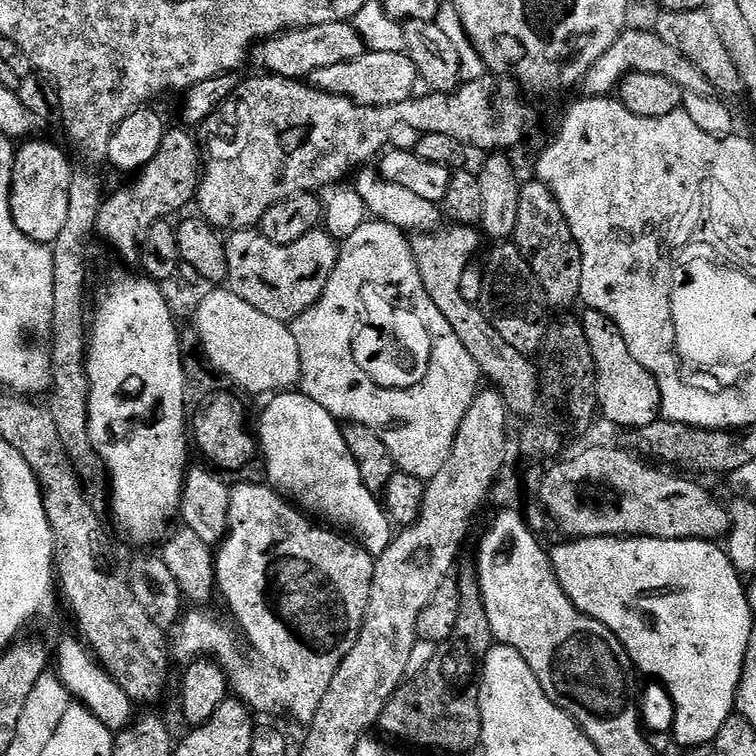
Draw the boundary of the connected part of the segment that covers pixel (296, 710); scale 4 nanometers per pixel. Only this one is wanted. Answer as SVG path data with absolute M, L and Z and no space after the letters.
M267 483L233 487L230 491L228 535L214 552L216 587L219 595L224 595L229 610L236 612L236 624L244 631L252 652L243 652L236 645L235 634L218 617L202 612L206 610L185 611L170 636L173 657L176 655L184 661L189 658L214 658L228 675L228 687L235 699L247 704L253 713L292 715L301 726L312 723L326 690L330 690L334 674L338 674L342 658L346 658L346 654L354 650L354 642L358 642L374 578L374 557L355 539L331 527L311 522L316 523Z

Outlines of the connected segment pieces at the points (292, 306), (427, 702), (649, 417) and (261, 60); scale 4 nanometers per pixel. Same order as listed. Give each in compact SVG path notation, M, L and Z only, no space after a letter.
M245 230L231 233L224 241L226 250L227 287L242 302L250 302L254 310L262 310L266 318L291 322L298 319L303 312L310 310L322 298L322 290L326 290L326 282L330 282L330 274L334 274L334 266L340 257L337 241L327 232L317 230L298 238L293 244L275 244L270 242L259 230Z
M475 567L462 569L458 579L460 605L454 634L433 651L432 661L416 677L405 679L397 688L386 702L378 725L386 735L432 752L472 752L481 747L480 669L494 641Z
M585 311L582 323L585 330L586 342L594 354L596 367L596 403L601 417L605 416L612 424L620 428L635 430L642 426L650 426L655 420L661 419L660 391L658 382L630 354L630 346L622 338L618 326L606 318L601 312Z
M323 24L309 28L294 28L291 32L280 32L277 36L270 36L267 40L259 41L251 49L250 60L257 64L257 69L273 76L285 76L288 80L300 80L311 77L313 72L326 66L336 66L338 62L350 62L366 51L366 47L354 30L346 24Z

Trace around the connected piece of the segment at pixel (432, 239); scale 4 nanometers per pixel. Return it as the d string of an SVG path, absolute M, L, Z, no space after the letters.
M444 226L435 232L422 232L411 237L412 257L416 260L422 286L430 302L442 310L442 318L446 318L450 324L454 324L454 304L460 304L466 298L460 287L464 284L464 274L476 254L480 240L482 236L476 228L459 226Z

